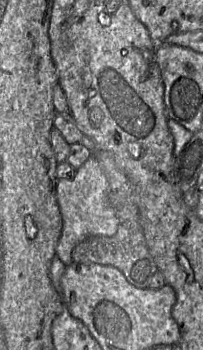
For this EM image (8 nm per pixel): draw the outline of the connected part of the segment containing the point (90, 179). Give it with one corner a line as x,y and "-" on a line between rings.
95,148
94,153
84,163
81,168
77,169
75,178
73,179
59,179
57,184
57,200
61,210
63,219
63,229
61,237
56,247
56,256
66,265
71,265
73,260
73,251
75,247
84,241
86,238
91,236
113,236
116,234
119,227
119,219
116,215
114,207
110,204
109,194
109,183
104,173
99,159
95,152
100,151

